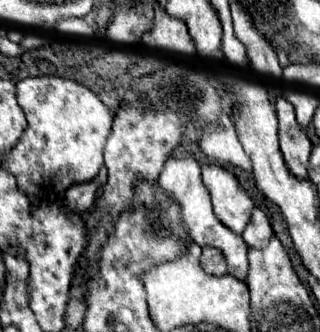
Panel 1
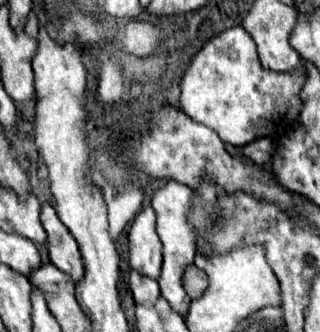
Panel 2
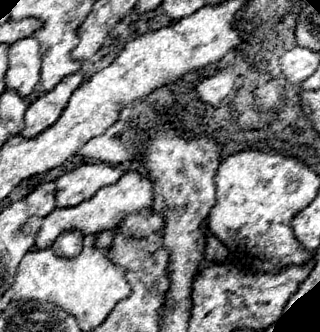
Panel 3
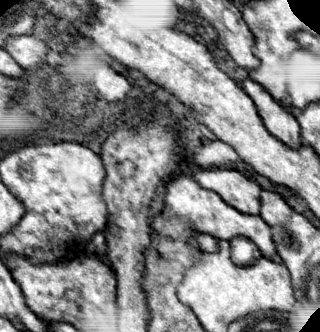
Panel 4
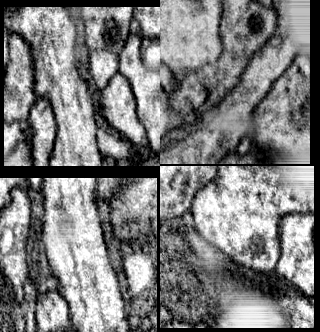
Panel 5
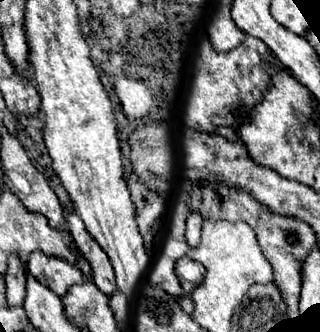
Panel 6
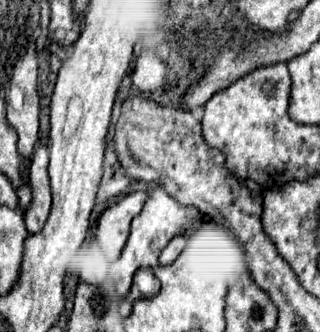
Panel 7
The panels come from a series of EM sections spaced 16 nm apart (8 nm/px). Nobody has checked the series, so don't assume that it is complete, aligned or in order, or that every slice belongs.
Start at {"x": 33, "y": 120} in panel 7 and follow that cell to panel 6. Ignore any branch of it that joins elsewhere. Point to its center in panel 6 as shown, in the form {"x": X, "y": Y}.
{"x": 22, "y": 179}

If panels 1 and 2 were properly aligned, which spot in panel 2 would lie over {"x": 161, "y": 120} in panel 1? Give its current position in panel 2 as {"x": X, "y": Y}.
{"x": 153, "y": 147}

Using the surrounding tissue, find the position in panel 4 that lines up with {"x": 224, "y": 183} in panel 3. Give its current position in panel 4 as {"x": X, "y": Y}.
{"x": 94, "y": 178}

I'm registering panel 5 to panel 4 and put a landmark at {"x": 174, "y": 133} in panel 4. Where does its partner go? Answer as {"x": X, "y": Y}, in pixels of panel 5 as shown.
{"x": 122, "y": 193}

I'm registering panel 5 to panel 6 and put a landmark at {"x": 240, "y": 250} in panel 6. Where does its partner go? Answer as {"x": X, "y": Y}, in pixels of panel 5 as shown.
{"x": 200, "y": 37}

